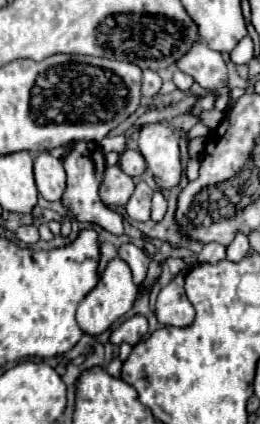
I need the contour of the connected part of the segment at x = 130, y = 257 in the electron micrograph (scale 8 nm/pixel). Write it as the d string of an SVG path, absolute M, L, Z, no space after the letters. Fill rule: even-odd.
M125 243L125 245L119 247L119 257L131 267L133 283L141 285L145 281L145 277L147 277L147 269L149 269L149 263L151 263L149 255L143 249L139 249L137 245Z

